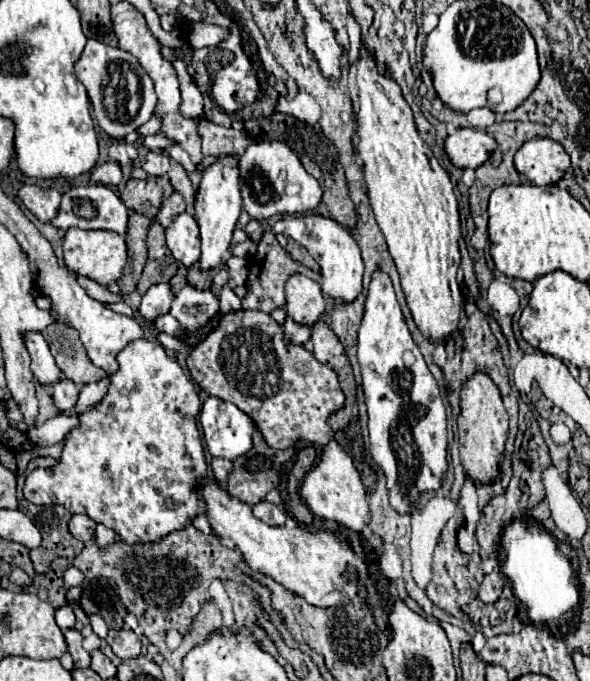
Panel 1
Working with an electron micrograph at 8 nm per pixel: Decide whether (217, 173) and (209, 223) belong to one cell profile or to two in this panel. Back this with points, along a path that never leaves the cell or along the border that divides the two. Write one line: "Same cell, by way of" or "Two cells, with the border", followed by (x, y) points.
Same cell, by way of (212, 199)

